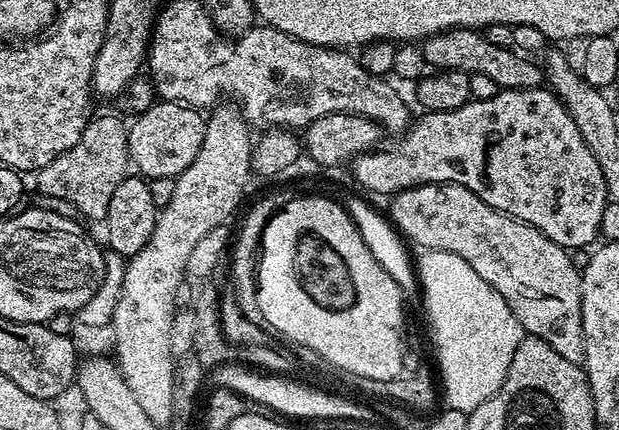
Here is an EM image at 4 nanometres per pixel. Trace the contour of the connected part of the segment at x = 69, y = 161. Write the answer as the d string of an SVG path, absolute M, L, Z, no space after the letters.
M92 116L81 139L77 139L69 151L57 155L53 163L38 170L40 191L55 201L72 205L80 218L102 222L109 211L109 199L113 197L113 191L117 191L117 183L121 183L129 173L127 131L128 126L125 121L123 125L119 117Z

